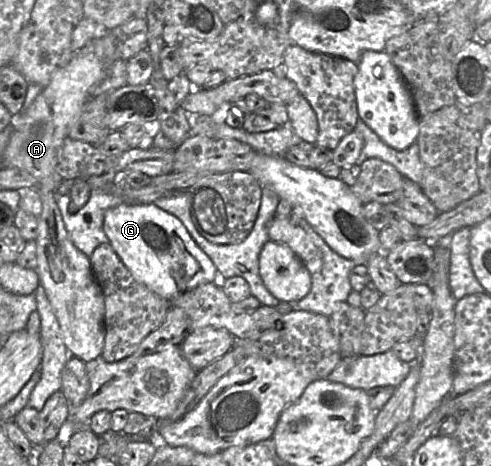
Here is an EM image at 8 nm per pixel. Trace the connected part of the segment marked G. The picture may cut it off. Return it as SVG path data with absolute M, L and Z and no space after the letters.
M121 203L104 214L103 231L136 281L171 301L200 284L212 283L216 267L181 221L152 203Z

